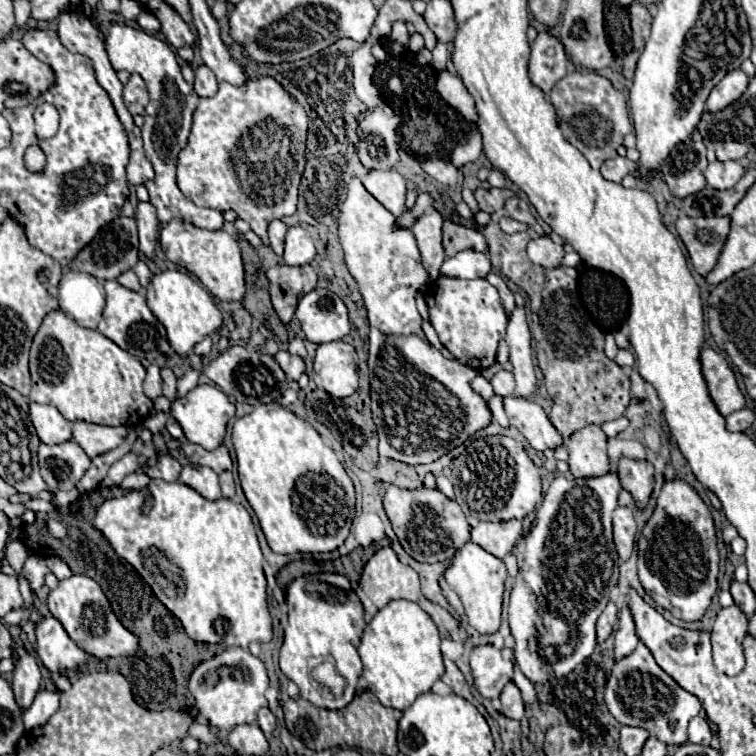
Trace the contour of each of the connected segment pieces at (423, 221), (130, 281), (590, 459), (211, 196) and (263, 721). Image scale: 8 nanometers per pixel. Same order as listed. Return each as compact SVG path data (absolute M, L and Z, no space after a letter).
M430 209L428 213L420 215L412 225L412 233L418 241L424 269L428 271L428 283L440 277L440 267L442 267L442 261L446 259L442 249L440 229L442 229L442 215L436 209Z
M130 269L130 271L126 271L126 273L122 273L118 279L116 279L120 285L124 285L124 287L128 287L128 289L132 289L132 291L136 291L136 293L142 293L144 289L142 289L142 285L140 285L140 281L138 281L138 277L136 277L136 273Z
M588 425L572 433L566 447L570 455L568 465L576 479L588 479L612 471L612 463L606 453L606 433L600 425Z
M272 77L248 79L240 87L220 83L218 93L200 99L194 111L188 147L178 155L180 191L200 207L236 211L238 217L250 223L252 231L268 243L268 223L294 215L298 207L298 185L306 167L306 135L310 123L310 117L304 115L304 127L300 127L300 111L302 105Z
M262 707L262 709L258 711L258 725L262 727L262 731L264 731L266 735L270 735L270 733L274 731L274 727L276 727L276 717L270 713L268 707Z

